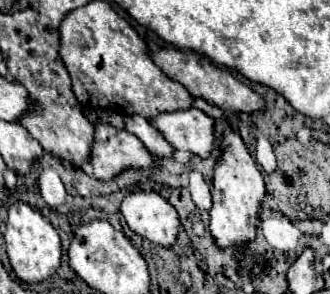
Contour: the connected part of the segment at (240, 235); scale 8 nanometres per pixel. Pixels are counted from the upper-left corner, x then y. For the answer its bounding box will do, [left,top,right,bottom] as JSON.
[209,130,265,250]

